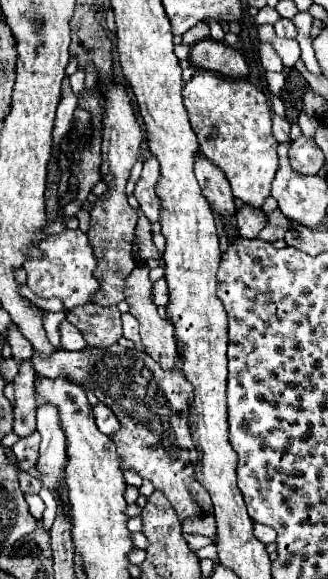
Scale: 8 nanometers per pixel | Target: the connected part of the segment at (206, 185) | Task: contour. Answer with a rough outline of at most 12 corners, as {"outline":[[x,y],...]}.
{"outline":[[195,155],[195,175],[219,217],[233,221],[235,205],[223,171]]}

